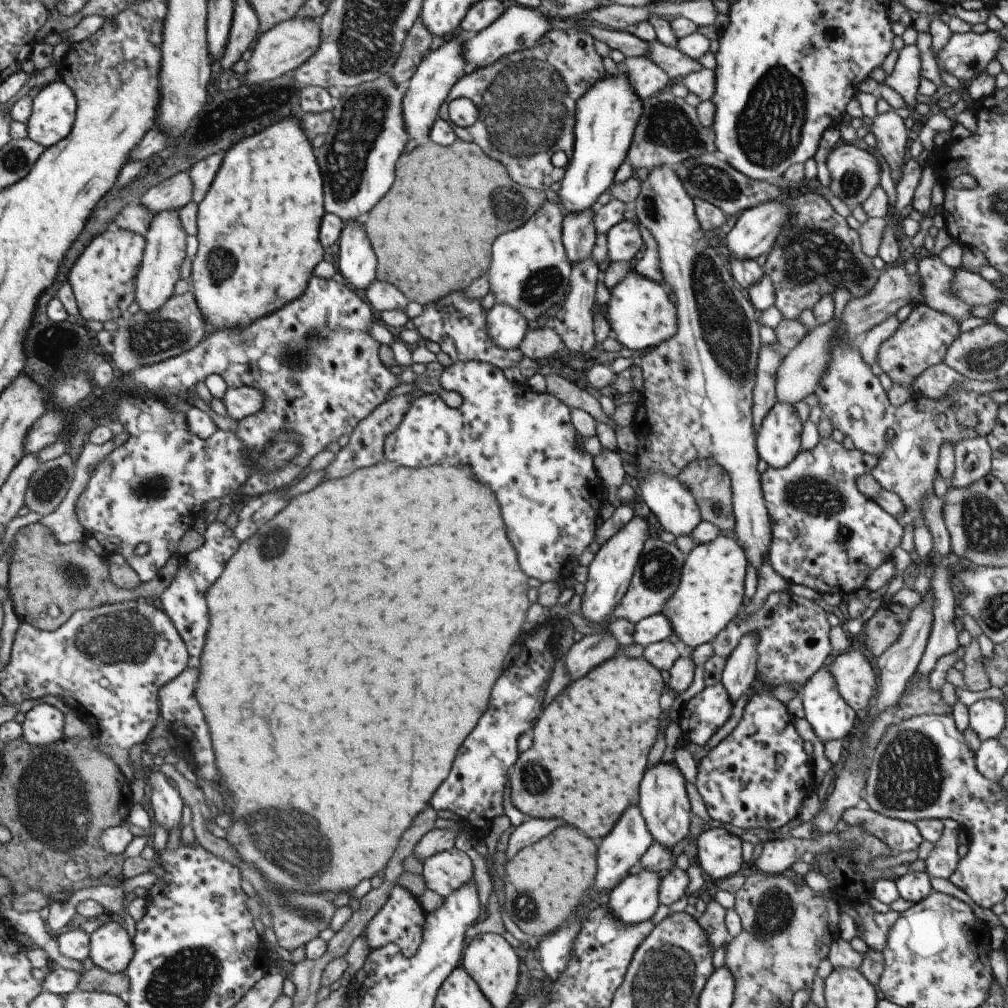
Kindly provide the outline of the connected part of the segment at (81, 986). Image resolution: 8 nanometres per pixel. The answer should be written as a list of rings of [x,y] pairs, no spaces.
[[[99,967],[81,972],[77,989],[85,992],[109,993],[118,997],[124,997],[130,982],[125,971],[110,973]]]

